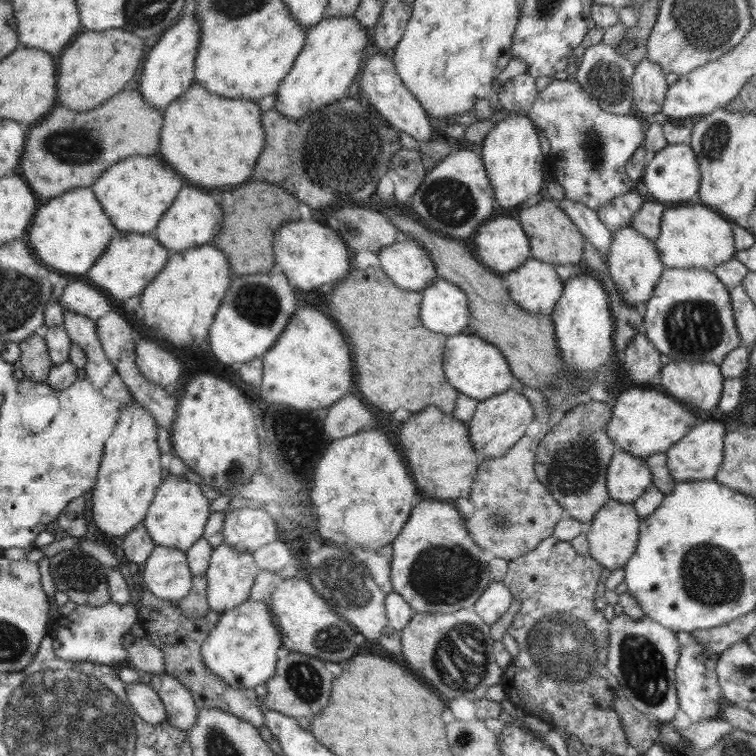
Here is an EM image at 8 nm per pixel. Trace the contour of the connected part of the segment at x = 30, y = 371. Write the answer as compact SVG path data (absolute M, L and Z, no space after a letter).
M41 332L31 333L19 344L22 354L17 363L18 374L38 383L45 383L52 369L50 354Z

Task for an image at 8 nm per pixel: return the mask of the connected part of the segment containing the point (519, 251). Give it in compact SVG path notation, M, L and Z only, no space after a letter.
M515 218L488 220L473 236L476 258L501 276L516 270L531 257L529 236Z

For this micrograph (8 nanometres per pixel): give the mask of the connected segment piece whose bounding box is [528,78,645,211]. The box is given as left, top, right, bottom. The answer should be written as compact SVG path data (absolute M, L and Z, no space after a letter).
M555 78L544 90L539 91L528 117L542 130L550 144L548 155L557 160L554 164L554 174L556 182L564 188L566 199L597 211L612 199L631 190L634 181L626 174L625 166L645 140L645 130L642 129L638 117L606 112L577 82Z

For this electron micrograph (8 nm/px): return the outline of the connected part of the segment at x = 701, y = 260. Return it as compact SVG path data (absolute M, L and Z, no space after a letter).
M702 203L668 208L663 212L660 230L655 247L665 268L696 267L713 272L716 266L732 259L737 251L730 221Z

